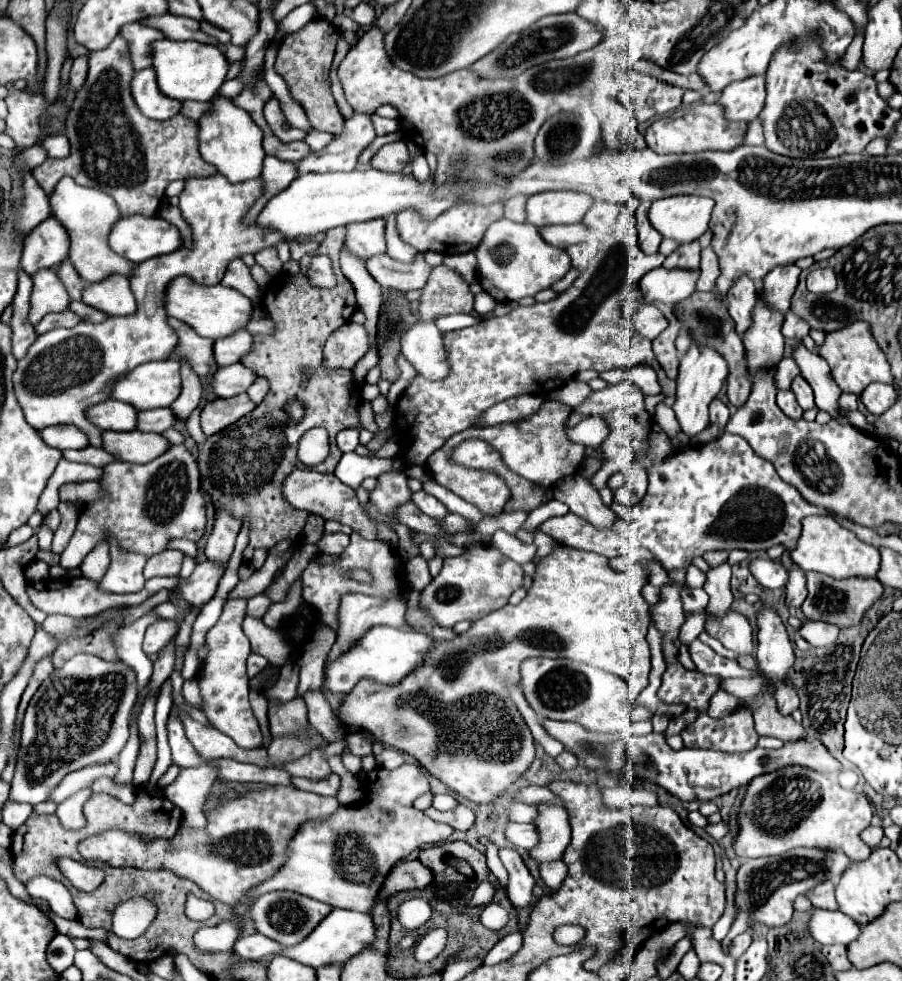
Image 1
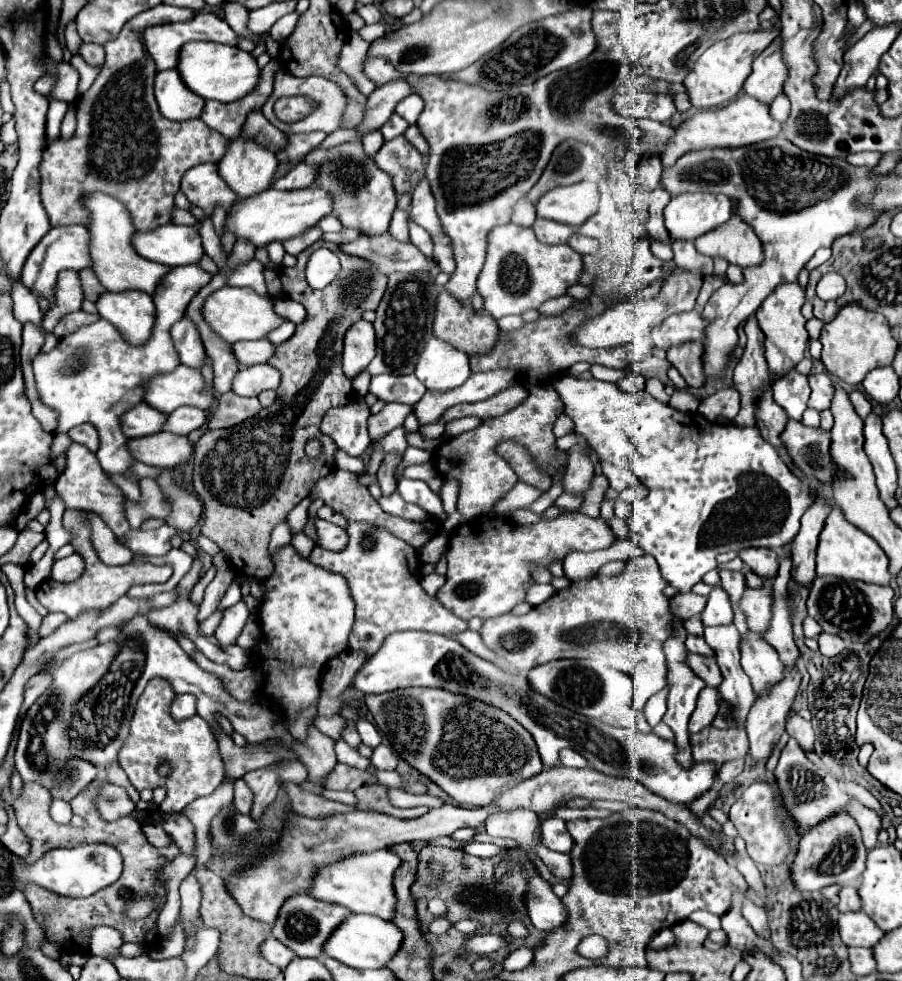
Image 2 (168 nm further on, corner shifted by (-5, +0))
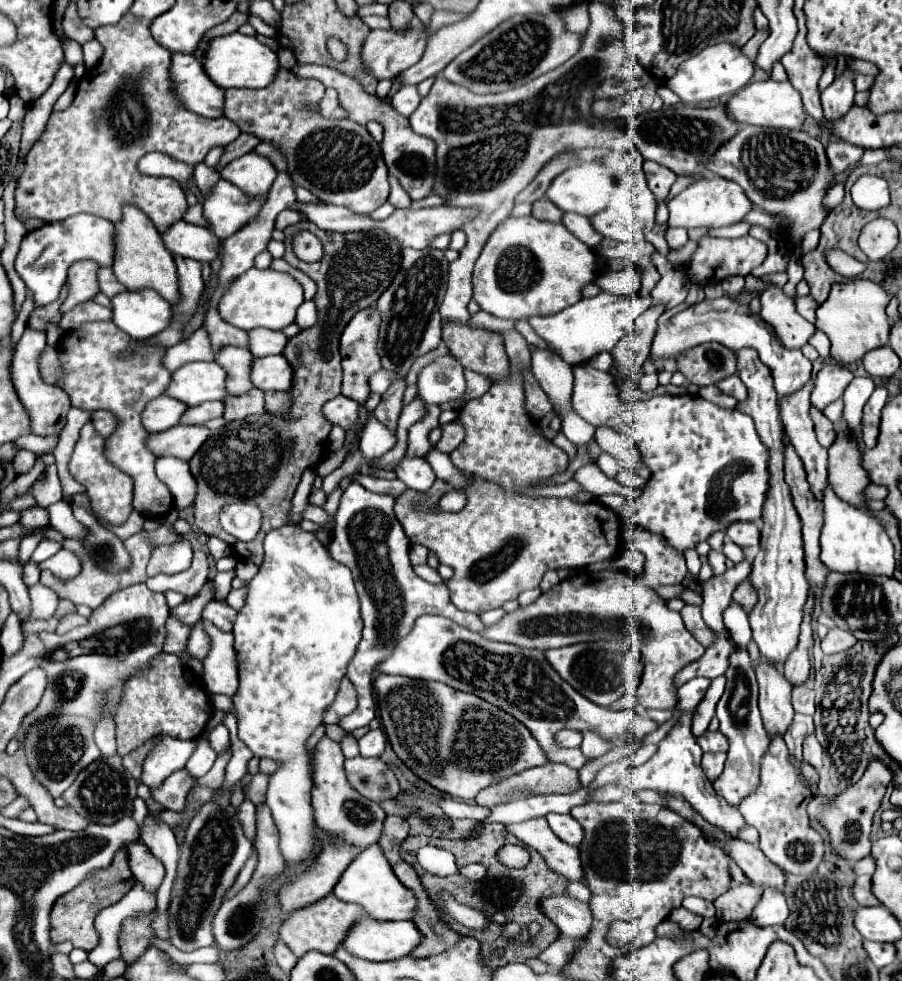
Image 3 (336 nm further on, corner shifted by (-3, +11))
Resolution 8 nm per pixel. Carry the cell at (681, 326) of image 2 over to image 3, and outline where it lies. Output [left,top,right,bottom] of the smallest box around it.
[650,297,812,395]

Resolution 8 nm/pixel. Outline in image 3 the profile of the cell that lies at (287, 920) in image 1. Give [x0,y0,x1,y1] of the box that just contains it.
[280,893,366,957]

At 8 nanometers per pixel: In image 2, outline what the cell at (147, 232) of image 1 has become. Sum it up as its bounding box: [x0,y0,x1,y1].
[132,224,204,266]

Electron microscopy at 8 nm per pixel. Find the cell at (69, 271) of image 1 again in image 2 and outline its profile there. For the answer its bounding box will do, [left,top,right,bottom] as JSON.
[80,270,106,302]

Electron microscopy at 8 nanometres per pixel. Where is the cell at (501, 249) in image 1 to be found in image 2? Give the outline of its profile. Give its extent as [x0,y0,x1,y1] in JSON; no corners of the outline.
[478,224,582,318]

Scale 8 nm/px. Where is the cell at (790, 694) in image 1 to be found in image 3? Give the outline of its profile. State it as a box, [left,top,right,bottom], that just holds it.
[804,735,822,771]

